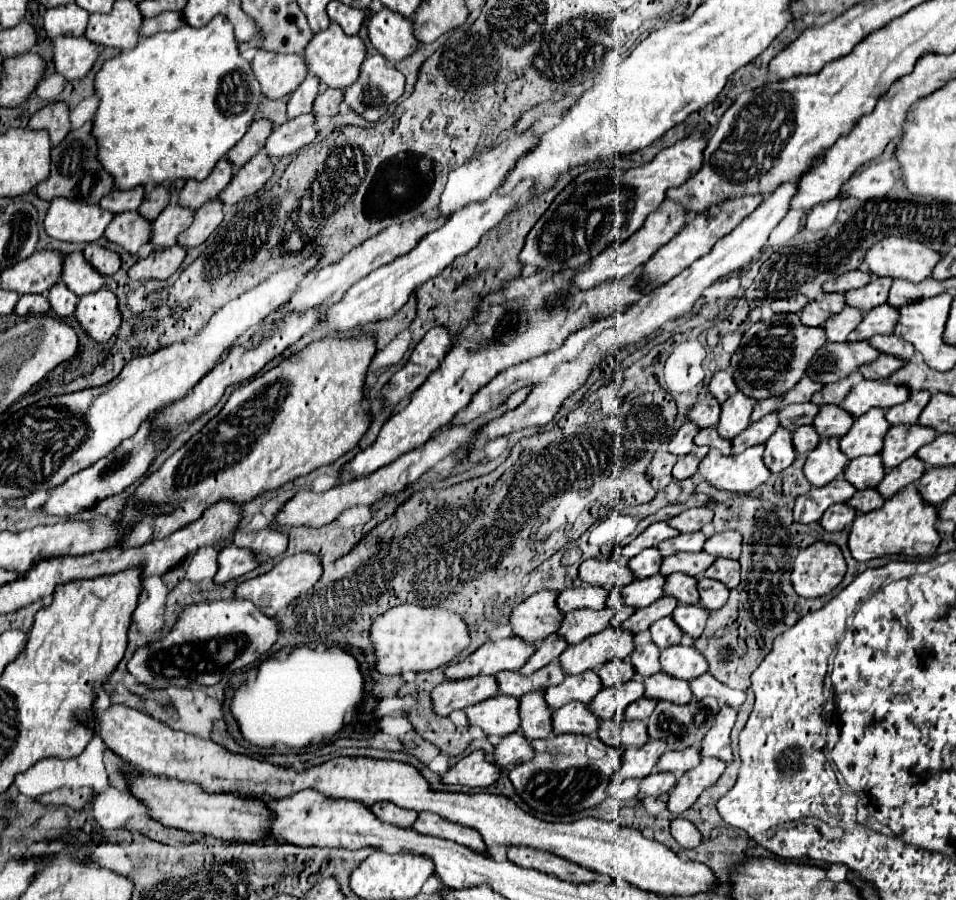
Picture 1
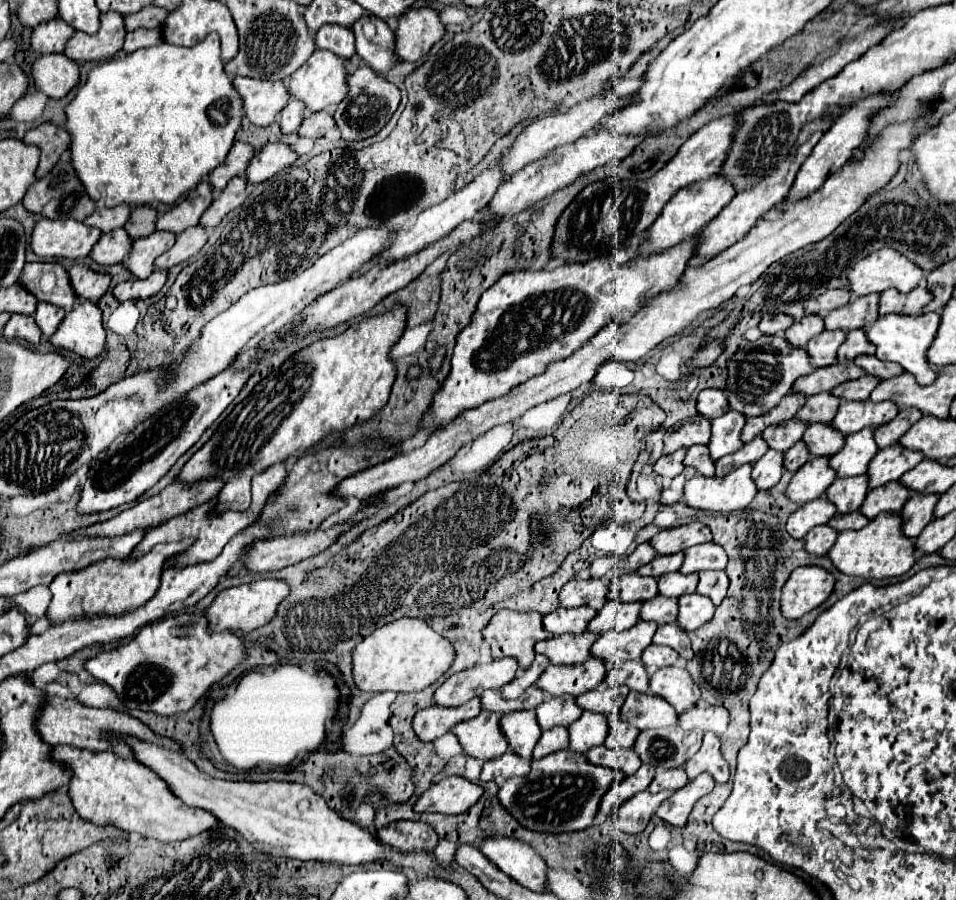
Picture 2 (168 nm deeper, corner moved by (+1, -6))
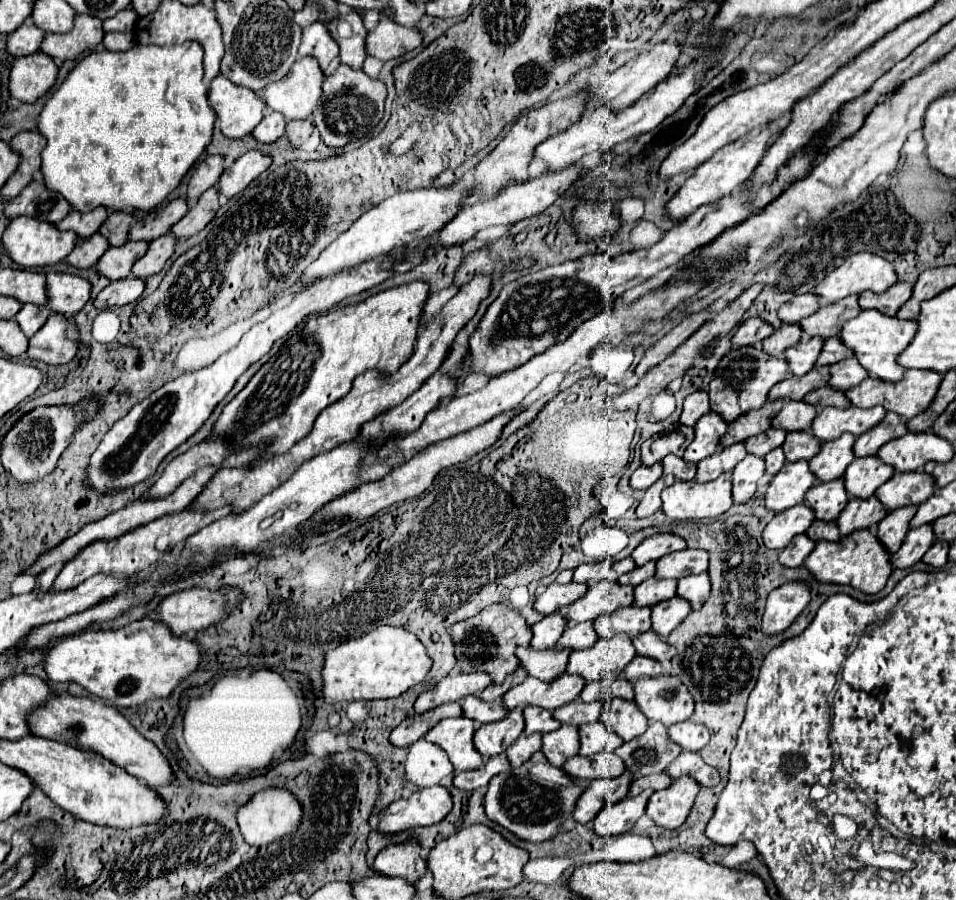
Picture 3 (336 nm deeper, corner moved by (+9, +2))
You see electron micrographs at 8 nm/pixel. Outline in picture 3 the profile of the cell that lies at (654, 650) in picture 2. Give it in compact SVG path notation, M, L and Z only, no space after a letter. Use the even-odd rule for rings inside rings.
M634 656L634 660L630 662L630 666L626 666L624 670L624 678L628 682L636 682L638 678L644 678L644 676L662 676L664 670L658 662L654 662L652 658L638 658Z

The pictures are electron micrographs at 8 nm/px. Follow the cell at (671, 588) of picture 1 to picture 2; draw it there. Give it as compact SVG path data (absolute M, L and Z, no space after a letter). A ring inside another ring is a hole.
M660 594L646 600L640 610L642 620L654 620L658 624L676 622L676 616L678 616L678 598L668 598Z

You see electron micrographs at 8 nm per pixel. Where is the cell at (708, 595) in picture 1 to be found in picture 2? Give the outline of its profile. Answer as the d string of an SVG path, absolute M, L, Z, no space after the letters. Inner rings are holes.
M686 594L680 598L680 612L676 622L684 630L696 630L712 620L716 606L710 602L710 598L704 598L702 594Z

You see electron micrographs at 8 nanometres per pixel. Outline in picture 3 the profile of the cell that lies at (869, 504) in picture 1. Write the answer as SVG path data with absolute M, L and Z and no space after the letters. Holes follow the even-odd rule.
M812 522L812 526L806 530L806 536L814 542L820 540L828 540L828 542L838 542L838 526L834 526L834 522Z

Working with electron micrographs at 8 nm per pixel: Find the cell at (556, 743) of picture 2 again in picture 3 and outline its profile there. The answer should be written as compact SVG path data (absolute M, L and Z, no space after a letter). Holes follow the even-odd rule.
M530 734L530 738L520 736L508 750L506 750L506 758L510 762L512 768L524 764L534 752L538 752L542 746L542 734Z

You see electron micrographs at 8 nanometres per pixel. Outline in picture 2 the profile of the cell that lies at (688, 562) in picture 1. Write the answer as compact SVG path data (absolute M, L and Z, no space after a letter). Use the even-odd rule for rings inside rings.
M668 572L668 574L662 574L658 580L658 592L662 596L680 598L682 594L696 592L696 586L698 586L698 572L690 572L690 574Z

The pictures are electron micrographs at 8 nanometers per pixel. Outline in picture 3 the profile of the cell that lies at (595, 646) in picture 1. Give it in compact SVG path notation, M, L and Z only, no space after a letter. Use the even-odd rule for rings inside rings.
M566 672L562 674L562 678L558 678L558 682L550 682L550 686L546 686L546 682L538 682L528 676L520 686L510 688L510 692L502 698L502 702L508 712L524 706L540 706L544 710L554 712L556 708L576 700L582 688L584 688L582 678L574 678Z

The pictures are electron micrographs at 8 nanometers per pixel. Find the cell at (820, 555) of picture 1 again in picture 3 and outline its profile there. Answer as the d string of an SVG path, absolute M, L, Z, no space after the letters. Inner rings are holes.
M802 582L784 584L772 590L762 616L762 632L766 636L776 636L784 632L808 606L808 602L810 602L810 592L808 586Z

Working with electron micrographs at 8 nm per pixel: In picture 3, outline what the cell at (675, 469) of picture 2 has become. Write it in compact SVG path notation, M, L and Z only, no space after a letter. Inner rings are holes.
M662 464L650 466L650 468L640 466L640 468L636 468L634 474L630 476L630 488L634 488L634 490L646 490L646 488L650 488L660 476L662 476Z

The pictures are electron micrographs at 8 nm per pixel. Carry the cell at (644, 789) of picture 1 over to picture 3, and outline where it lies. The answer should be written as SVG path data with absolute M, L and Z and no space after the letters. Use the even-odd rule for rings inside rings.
M644 790L634 798L624 798L616 804L606 806L594 820L596 834L602 838L612 838L612 836L630 832L634 828L636 820L644 814L650 794L652 794L652 790Z

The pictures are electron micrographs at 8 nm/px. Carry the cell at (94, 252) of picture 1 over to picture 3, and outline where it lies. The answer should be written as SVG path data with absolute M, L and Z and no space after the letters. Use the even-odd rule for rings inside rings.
M46 274L46 294L52 312L66 318L76 316L90 298L90 282L72 274Z

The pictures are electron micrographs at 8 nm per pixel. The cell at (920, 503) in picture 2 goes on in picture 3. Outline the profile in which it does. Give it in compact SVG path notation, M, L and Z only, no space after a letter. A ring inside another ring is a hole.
M906 506L906 510L896 510L894 514L886 514L886 518L878 524L876 538L890 554L894 554L902 546L910 518L914 514L916 514L916 506Z

